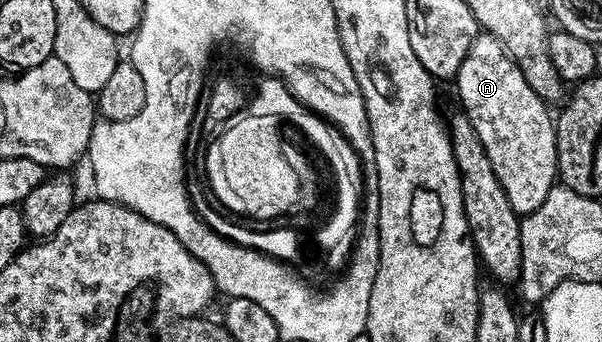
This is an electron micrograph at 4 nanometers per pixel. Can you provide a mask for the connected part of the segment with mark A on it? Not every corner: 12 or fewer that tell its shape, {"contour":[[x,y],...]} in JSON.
{"contour":[[495,36],[455,79],[519,216],[558,181],[550,107]]}

